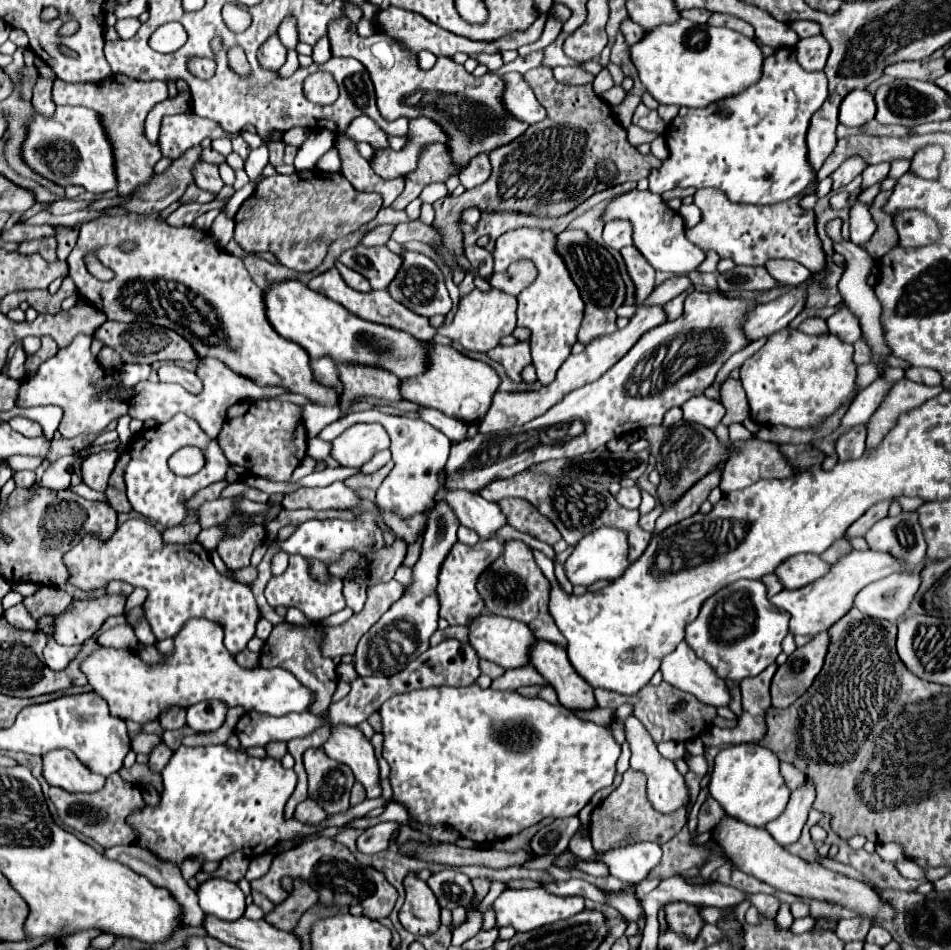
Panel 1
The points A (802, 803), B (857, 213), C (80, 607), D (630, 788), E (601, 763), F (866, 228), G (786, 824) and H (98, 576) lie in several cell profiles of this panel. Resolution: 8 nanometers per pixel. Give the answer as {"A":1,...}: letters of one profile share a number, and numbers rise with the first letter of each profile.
{"A":1,"B":2,"C":3,"D":4,"E":5,"F":2,"G":1,"H":6}

